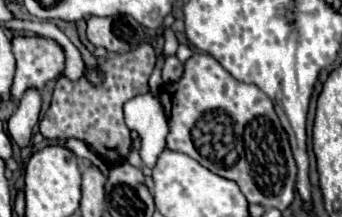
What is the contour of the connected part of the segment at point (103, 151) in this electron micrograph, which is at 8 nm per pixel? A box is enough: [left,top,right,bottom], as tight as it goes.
[40,44,154,164]

